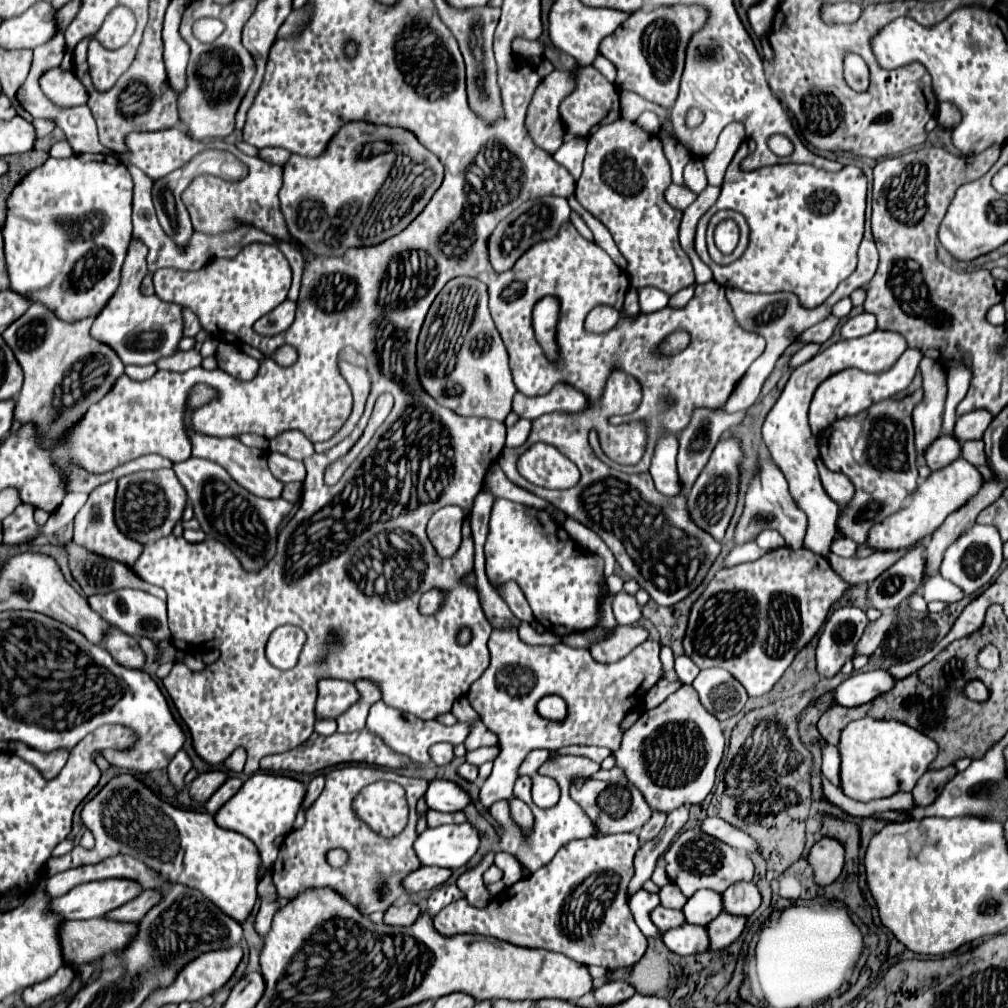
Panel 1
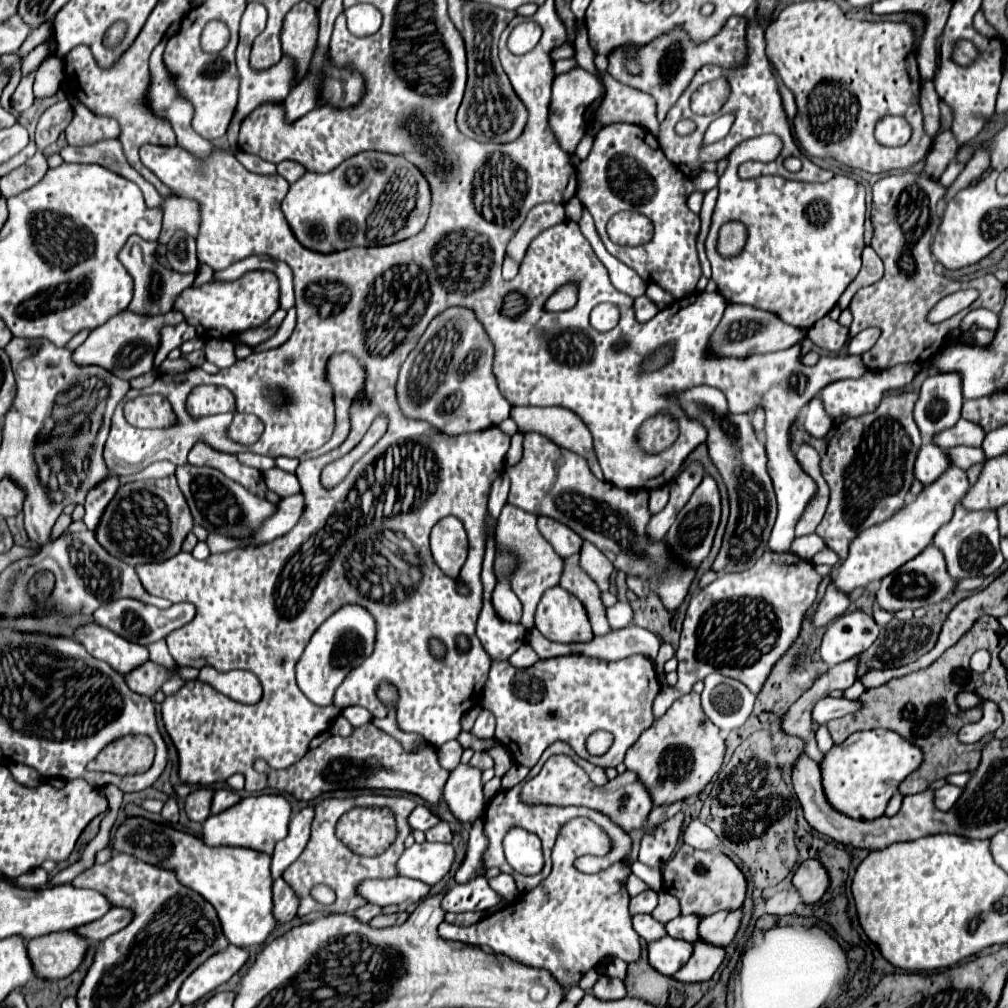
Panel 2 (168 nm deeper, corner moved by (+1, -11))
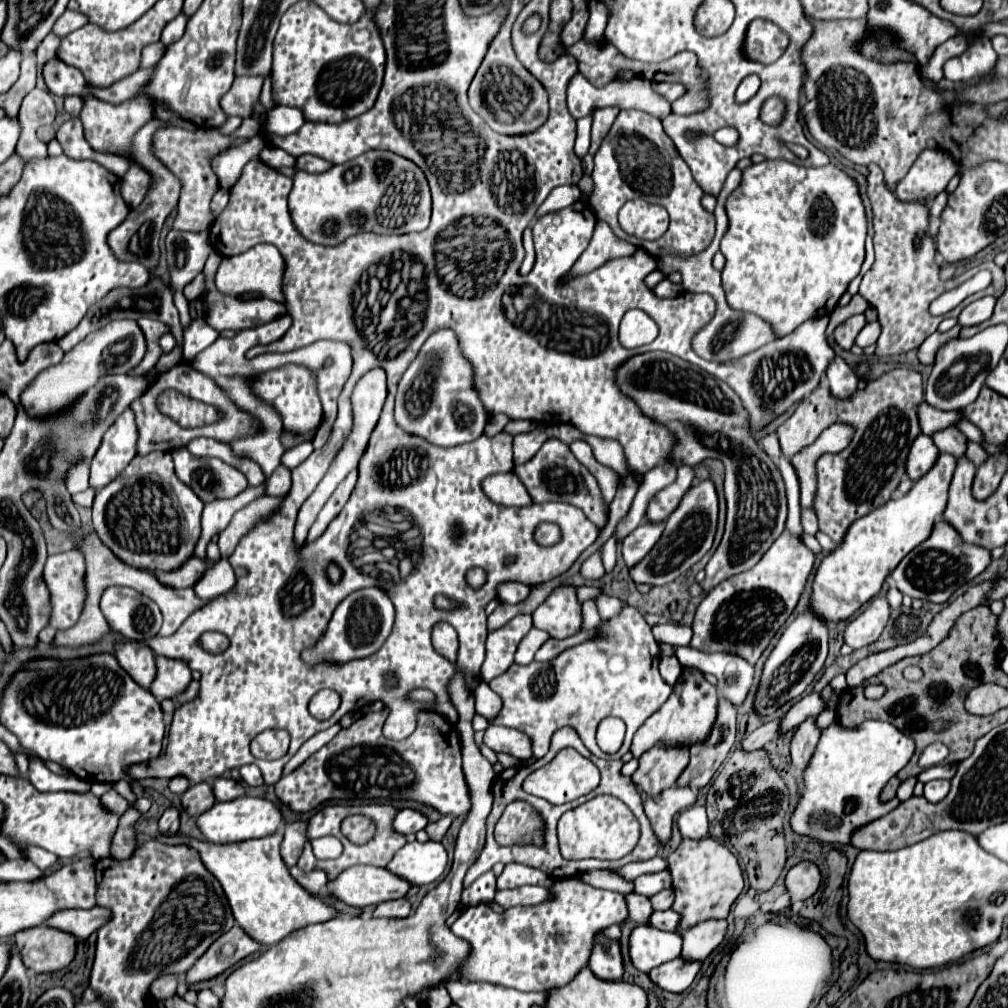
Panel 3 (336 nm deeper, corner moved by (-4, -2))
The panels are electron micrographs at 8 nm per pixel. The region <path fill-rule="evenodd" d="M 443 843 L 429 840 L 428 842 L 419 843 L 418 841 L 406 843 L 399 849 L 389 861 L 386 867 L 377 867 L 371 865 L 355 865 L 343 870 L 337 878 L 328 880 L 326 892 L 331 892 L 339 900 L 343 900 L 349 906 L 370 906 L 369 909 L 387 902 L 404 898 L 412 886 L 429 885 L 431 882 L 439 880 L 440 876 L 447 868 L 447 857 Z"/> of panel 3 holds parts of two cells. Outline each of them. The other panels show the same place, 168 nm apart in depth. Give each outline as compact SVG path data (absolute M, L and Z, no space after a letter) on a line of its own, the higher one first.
M441 842L406 843L386 865L386 870L398 879L406 880L410 887L429 885L445 872L447 856L448 852Z
M355 865L343 870L337 878L328 880L326 892L331 892L349 906L370 906L404 898L410 885L398 879L386 867Z

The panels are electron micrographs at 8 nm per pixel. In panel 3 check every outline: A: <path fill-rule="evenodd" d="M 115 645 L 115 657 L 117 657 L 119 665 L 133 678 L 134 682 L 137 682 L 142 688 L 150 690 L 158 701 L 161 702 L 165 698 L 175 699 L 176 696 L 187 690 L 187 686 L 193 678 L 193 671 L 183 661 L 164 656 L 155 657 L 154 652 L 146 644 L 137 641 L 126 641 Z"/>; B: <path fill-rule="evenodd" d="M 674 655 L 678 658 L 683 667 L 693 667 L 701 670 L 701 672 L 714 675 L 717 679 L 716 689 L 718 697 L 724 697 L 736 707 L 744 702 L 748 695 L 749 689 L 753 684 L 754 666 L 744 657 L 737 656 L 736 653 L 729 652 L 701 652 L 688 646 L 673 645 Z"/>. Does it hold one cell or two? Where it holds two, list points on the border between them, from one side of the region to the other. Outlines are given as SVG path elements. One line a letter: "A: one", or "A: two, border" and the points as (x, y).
A: two, border (156, 657), (156, 675), (150, 685), (150, 689)
B: one

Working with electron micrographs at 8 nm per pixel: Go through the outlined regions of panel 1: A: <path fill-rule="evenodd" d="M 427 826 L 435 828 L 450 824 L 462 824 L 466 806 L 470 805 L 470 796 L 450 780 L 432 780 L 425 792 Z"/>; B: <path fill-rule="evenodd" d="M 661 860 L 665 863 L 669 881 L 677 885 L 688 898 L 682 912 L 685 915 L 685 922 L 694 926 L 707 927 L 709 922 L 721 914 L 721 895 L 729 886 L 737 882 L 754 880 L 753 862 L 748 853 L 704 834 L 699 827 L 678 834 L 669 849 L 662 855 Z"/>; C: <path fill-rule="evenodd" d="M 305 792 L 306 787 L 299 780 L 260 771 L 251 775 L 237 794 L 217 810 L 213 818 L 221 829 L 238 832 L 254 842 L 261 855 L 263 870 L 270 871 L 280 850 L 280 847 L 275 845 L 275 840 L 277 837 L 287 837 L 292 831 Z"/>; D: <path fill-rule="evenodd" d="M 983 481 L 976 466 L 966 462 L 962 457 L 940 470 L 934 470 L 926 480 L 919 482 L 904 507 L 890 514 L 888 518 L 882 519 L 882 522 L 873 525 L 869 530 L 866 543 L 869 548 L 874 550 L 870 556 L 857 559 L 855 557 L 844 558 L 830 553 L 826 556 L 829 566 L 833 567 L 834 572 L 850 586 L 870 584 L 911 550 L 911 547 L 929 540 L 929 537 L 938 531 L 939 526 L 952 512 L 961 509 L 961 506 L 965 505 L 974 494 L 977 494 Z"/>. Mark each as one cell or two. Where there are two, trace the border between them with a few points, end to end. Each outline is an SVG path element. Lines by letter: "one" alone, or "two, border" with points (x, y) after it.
A: two, border (428, 810), (445, 811), (462, 811)
B: two, border (722, 894), (713, 889), (701, 888), (688, 898)
C: one
D: two, border (910, 547), (892, 550), (874, 551)

